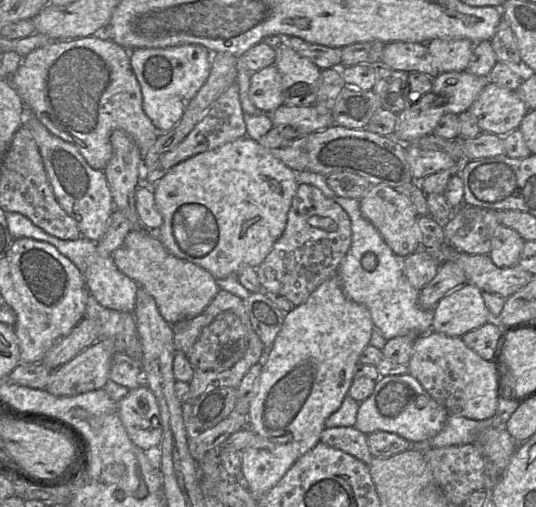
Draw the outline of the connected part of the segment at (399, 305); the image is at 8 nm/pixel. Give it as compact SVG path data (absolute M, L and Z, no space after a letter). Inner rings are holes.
M308 170L297 173L297 180L299 184L303 183L316 186L326 197L331 198L338 203L345 210L351 220L351 247L349 248L349 251L337 271L337 276L346 296L349 299L364 305L370 311L374 326L381 331L386 340L391 340L400 336L418 338L432 331L433 310L422 310L418 306L417 299L419 291L411 286L404 273L404 258L396 255L384 241L374 225L362 216L360 211L360 199L338 196L327 184L326 178L327 177L322 174L314 173ZM367 253L375 254L378 259L377 268L371 272L366 271L362 266L362 259Z

